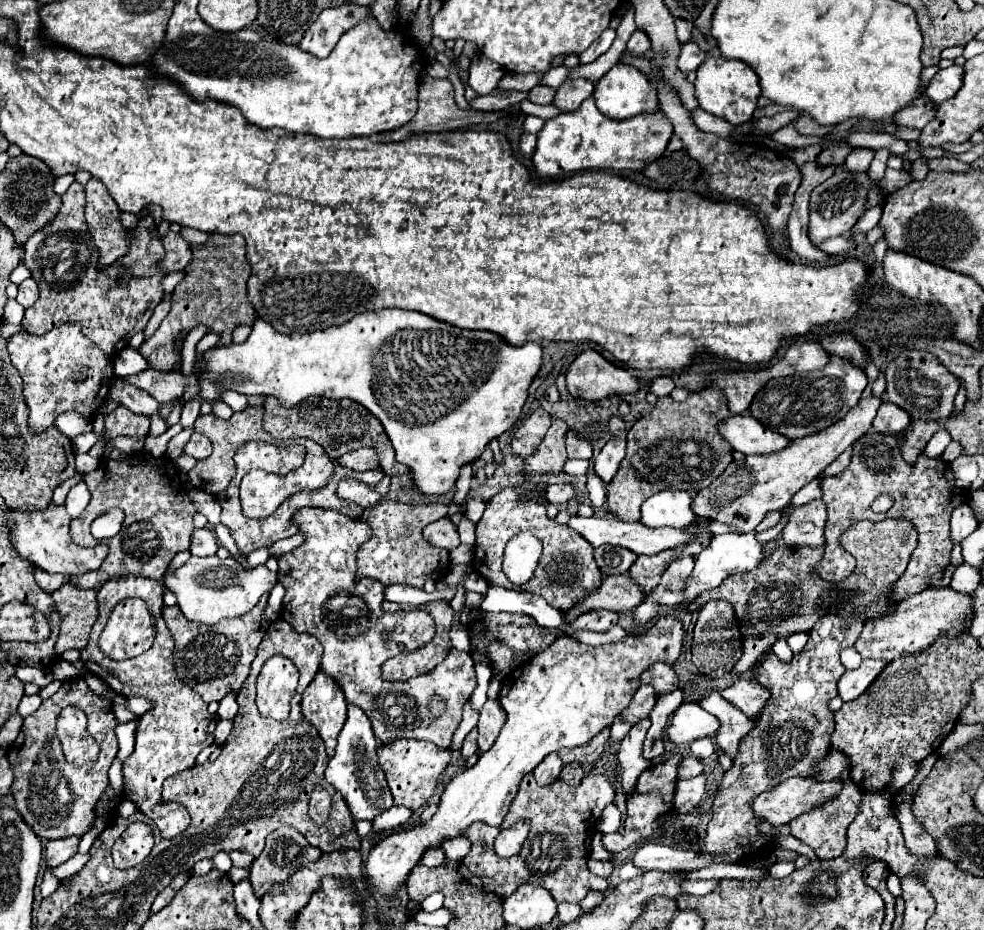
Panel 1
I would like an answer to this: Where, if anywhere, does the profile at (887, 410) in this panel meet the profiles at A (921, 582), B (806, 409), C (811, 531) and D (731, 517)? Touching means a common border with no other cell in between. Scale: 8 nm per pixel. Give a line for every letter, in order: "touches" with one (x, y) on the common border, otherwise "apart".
A: touches (886, 433)
B: apart
C: apart
D: touches (875, 414)

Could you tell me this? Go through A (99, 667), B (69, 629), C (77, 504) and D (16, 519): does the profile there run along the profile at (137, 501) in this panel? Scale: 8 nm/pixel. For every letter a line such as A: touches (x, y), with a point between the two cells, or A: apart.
A: touches (129, 574)
B: touches (80, 587)
C: touches (88, 503)
D: touches (98, 567)

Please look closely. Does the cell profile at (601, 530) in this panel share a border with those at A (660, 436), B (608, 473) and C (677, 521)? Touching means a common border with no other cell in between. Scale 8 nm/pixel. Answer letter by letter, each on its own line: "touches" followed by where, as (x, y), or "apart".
A: touches (625, 520)
B: apart
C: touches (663, 527)

